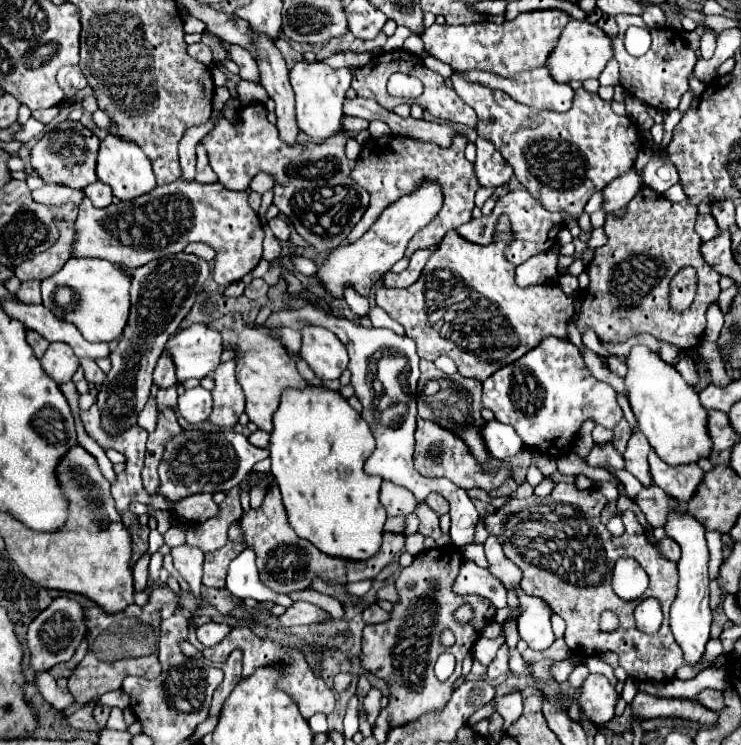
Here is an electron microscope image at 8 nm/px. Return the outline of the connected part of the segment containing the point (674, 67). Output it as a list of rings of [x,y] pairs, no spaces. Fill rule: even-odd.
[[[618,14],[616,22],[620,26],[620,34],[612,42],[612,46],[614,46],[614,58],[620,62],[620,84],[626,88],[628,94],[636,96],[638,100],[646,102],[648,106],[652,106],[660,112],[662,110],[676,110],[680,96],[684,92],[688,92],[688,76],[692,74],[692,68],[698,60],[694,50],[688,44],[684,44],[682,36],[676,30],[672,30],[668,26],[648,28],[640,16],[632,16],[632,14]],[[632,24],[648,28],[652,34],[652,48],[640,58],[630,56],[624,48],[624,32]]]

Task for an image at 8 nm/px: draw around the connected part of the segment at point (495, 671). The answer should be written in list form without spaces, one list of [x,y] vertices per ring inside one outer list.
[[[502,644],[500,646],[500,650],[498,650],[498,654],[496,654],[496,658],[492,660],[492,664],[488,666],[488,678],[492,678],[492,680],[496,680],[496,678],[500,678],[500,676],[504,676],[510,668],[508,668],[508,660],[510,660],[510,648],[508,648],[508,644]]]

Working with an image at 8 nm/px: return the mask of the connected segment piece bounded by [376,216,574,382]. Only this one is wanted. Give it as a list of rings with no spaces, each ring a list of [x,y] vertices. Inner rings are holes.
[[[500,216],[496,222],[496,236],[492,244],[468,244],[456,230],[448,232],[444,240],[432,250],[424,272],[416,280],[416,284],[406,290],[388,290],[378,288],[376,304],[390,314],[396,322],[400,322],[406,330],[406,336],[412,338],[418,346],[418,356],[424,360],[436,360],[436,356],[450,356],[458,372],[468,378],[486,380],[504,364],[518,360],[528,350],[532,350],[544,336],[560,336],[568,338],[566,322],[574,312],[574,298],[566,296],[556,282],[552,284],[534,284],[528,288],[520,288],[514,280],[516,266],[504,260],[504,248],[512,244],[512,236],[516,236],[508,224],[508,216]]]

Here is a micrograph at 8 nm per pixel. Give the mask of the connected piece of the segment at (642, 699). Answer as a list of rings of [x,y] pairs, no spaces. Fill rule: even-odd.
[[[638,692],[630,704],[634,720],[648,718],[686,718],[692,722],[700,722],[704,726],[712,726],[718,720],[718,714],[704,708],[696,700],[684,698],[658,698],[646,692]]]

